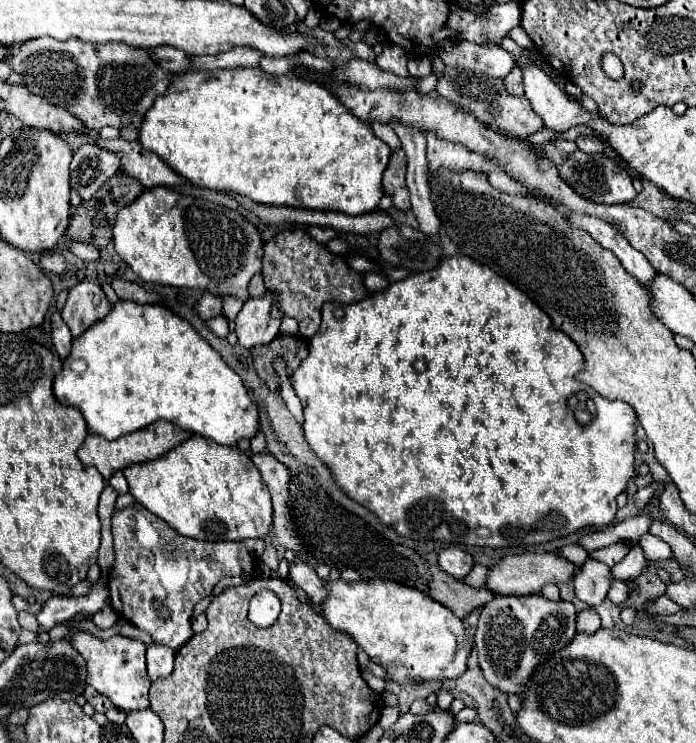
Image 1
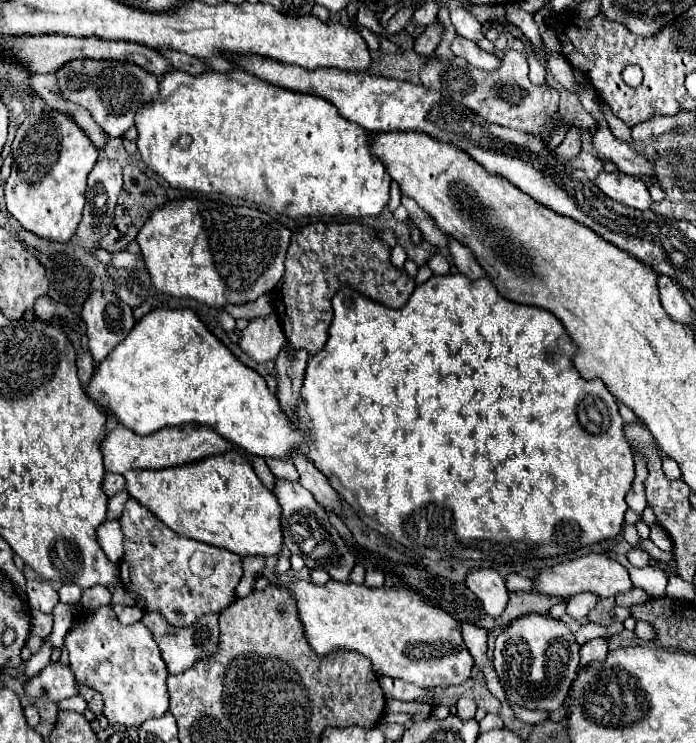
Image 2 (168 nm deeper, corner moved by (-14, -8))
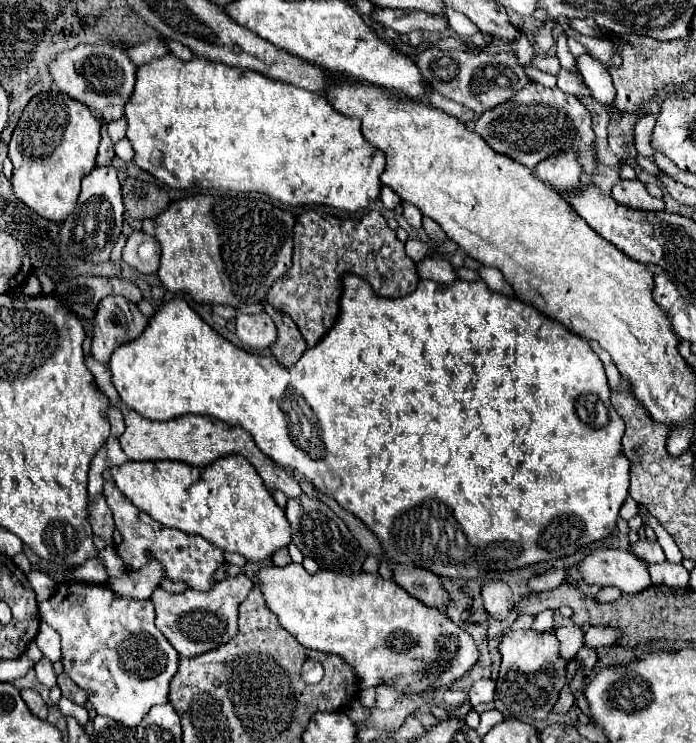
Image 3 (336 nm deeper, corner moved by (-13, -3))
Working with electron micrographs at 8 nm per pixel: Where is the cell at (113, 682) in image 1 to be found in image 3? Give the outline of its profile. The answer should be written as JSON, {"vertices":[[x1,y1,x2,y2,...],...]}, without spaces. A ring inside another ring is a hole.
{"vertices":[[75,581,63,587,61,583,49,599,39,603,39,617,61,635,63,671,81,689,89,691,89,703,97,715,107,715,125,727,137,727,153,705,167,703,169,681,177,673,179,653,155,627,155,609,149,599,135,601,131,597,119,597,115,591,111,591,109,585]]}

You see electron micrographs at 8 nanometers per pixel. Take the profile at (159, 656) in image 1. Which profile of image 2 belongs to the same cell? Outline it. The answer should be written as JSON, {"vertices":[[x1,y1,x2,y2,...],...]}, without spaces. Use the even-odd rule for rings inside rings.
{"vertices":[[144,614,142,622,154,634,154,642,158,644,158,648,162,652,162,660,166,662,168,674,172,674,172,676,188,670,200,656,214,652,212,648,216,648,216,644,218,644,218,614,202,616,196,622,196,626,190,626,188,630,172,630,172,626,168,626,164,622,164,618,160,618,160,614]]}

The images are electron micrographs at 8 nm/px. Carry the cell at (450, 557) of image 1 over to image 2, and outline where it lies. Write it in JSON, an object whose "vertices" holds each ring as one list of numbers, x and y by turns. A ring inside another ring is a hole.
{"vertices":[[474,568,466,576,466,586,482,600,484,610,490,616,502,614,508,602,508,590,504,578,492,568]]}

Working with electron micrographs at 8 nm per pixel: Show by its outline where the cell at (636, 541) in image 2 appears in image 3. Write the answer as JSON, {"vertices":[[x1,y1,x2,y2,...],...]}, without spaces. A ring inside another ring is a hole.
{"vertices":[[629,497,629,499,623,503,623,507,621,507,619,515,621,515,623,519,631,519,631,517,639,515,639,505,637,505,637,501,635,501,633,497]]}

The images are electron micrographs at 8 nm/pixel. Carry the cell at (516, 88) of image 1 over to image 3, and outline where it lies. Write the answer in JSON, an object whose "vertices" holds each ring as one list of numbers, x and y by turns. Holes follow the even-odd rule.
{"vertices":[[539,55,533,59,533,67,539,67,541,71,545,73,551,73,551,75,557,75,561,65,559,65,559,59,553,57,553,55]]}

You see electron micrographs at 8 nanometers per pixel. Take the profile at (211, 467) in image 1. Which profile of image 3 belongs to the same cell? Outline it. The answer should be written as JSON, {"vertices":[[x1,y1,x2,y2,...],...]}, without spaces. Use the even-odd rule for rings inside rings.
{"vertices":[[239,455,221,457,205,467,191,467,179,461,127,461,123,465,111,467,111,475,119,491,137,509,145,511,167,527,205,537,225,553,239,553,247,561,261,563,267,561,277,549,283,549,291,543,291,525,285,517,285,511,275,503,253,465,247,459,243,461]]}

